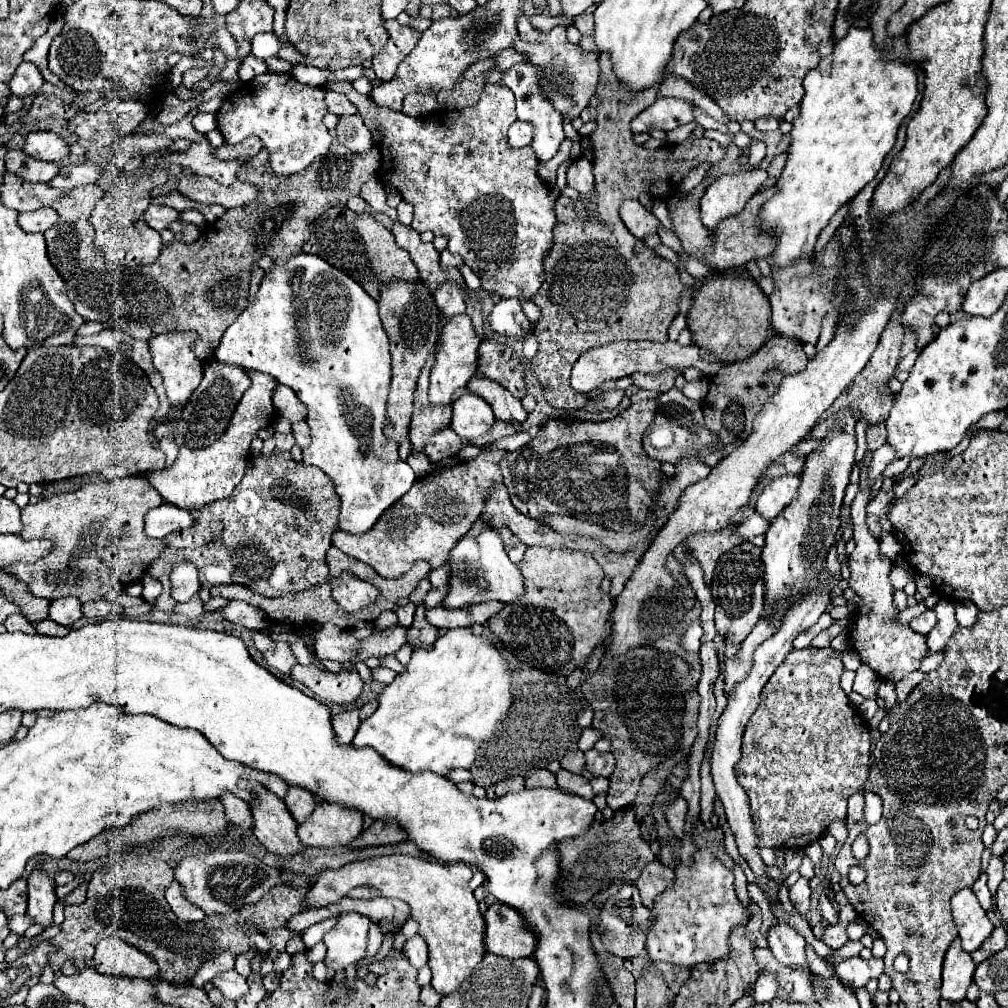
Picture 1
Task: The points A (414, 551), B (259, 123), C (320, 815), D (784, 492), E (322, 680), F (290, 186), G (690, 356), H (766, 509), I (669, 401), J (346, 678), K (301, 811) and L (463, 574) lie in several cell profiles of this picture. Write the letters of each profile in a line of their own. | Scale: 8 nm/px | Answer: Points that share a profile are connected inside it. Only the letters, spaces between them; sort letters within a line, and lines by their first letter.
A
B
C
D H
E J
F
G
I
K
L

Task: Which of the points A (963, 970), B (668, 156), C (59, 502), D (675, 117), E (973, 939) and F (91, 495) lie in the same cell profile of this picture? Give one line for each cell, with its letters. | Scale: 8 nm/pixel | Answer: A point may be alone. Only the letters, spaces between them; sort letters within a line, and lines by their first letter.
A
B
C F
D
E

